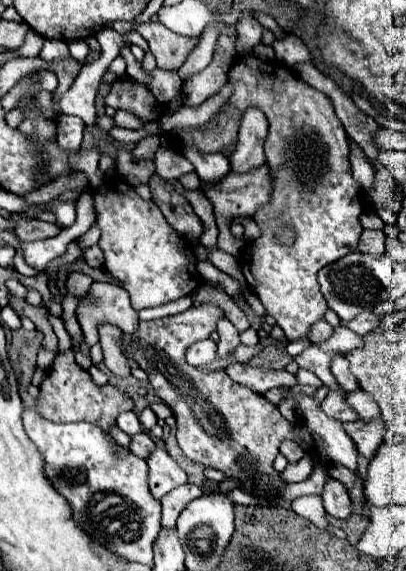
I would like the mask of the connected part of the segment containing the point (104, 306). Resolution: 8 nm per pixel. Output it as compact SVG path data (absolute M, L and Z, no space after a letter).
M94 282L88 292L88 300L76 310L84 340L90 346L99 342L98 326L110 322L118 324L124 332L134 332L138 328L138 312L130 306L130 296L124 288Z

